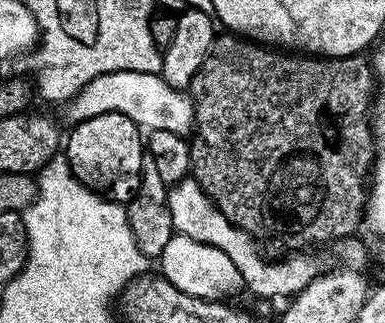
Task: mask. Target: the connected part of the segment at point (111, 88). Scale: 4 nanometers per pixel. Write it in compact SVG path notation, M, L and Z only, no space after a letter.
M108 72L85 85L75 96L60 106L60 117L73 127L107 112L118 112L131 120L136 126L151 132L164 131L179 136L187 136L193 130L195 104L179 88L165 82L163 76L148 72Z

